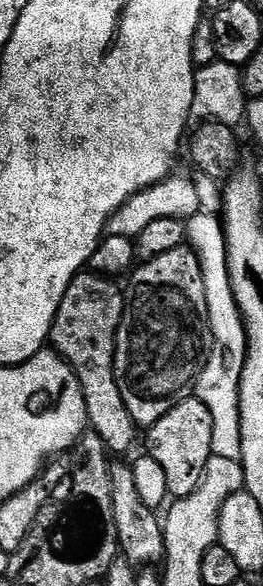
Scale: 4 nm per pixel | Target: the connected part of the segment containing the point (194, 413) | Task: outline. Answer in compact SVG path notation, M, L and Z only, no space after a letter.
M187 398L172 406L160 422L148 429L146 440L148 455L164 470L164 478L168 478L170 496L181 498L192 494L200 486L204 470L208 466L212 450L212 414L208 414L208 406L197 398Z

